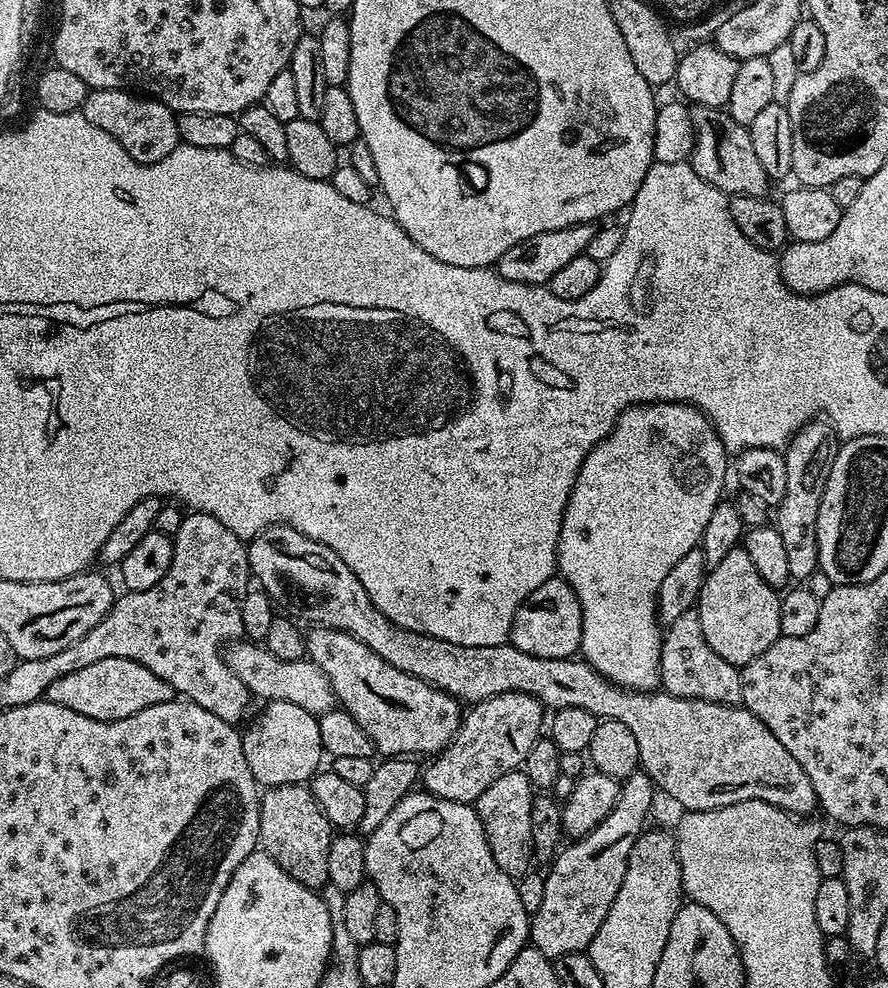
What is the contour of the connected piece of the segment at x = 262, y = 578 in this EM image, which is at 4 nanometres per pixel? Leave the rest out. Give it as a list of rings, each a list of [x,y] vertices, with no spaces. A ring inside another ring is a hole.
[[[286,524],[268,525],[257,536],[247,541],[246,547],[248,571],[254,577],[255,583],[257,580],[260,583],[257,585],[267,592],[279,607],[281,604],[284,607],[281,609],[287,615],[301,621],[309,620],[309,625],[312,626],[337,628],[339,632],[350,634],[366,646],[370,646],[370,650],[374,650],[374,654],[390,662],[390,666],[441,688],[461,702],[475,705],[480,700],[494,698],[495,695],[506,694],[507,691],[521,691],[540,700],[548,710],[582,706],[600,720],[622,722],[634,733],[634,738],[638,742],[640,768],[652,779],[653,785],[663,795],[665,792],[674,803],[681,804],[681,809],[705,812],[722,806],[734,806],[734,802],[761,800],[778,806],[782,811],[790,812],[797,818],[807,817],[812,814],[808,812],[817,811],[814,786],[810,786],[806,770],[798,766],[790,750],[786,750],[786,746],[782,746],[782,742],[778,742],[778,738],[774,738],[774,734],[770,734],[764,723],[746,707],[678,698],[663,690],[630,692],[598,674],[598,670],[590,667],[583,658],[567,660],[534,658],[534,654],[522,654],[522,650],[518,650],[510,642],[498,646],[458,646],[442,638],[411,632],[390,622],[390,618],[386,618],[386,614],[382,614],[382,610],[378,610],[378,606],[370,602],[366,586],[358,582],[354,570],[350,570],[350,566],[346,566],[346,562],[342,562],[342,558],[338,558],[338,554],[334,554],[330,546],[322,546],[322,542],[314,542],[309,536],[303,536],[298,530],[289,528]]]

